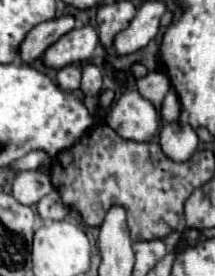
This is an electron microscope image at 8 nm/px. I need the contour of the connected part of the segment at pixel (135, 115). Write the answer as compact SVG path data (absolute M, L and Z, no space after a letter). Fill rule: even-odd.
M135 89L123 93L115 107L109 109L105 117L107 125L121 137L129 141L151 141L159 129L157 109L143 99Z

